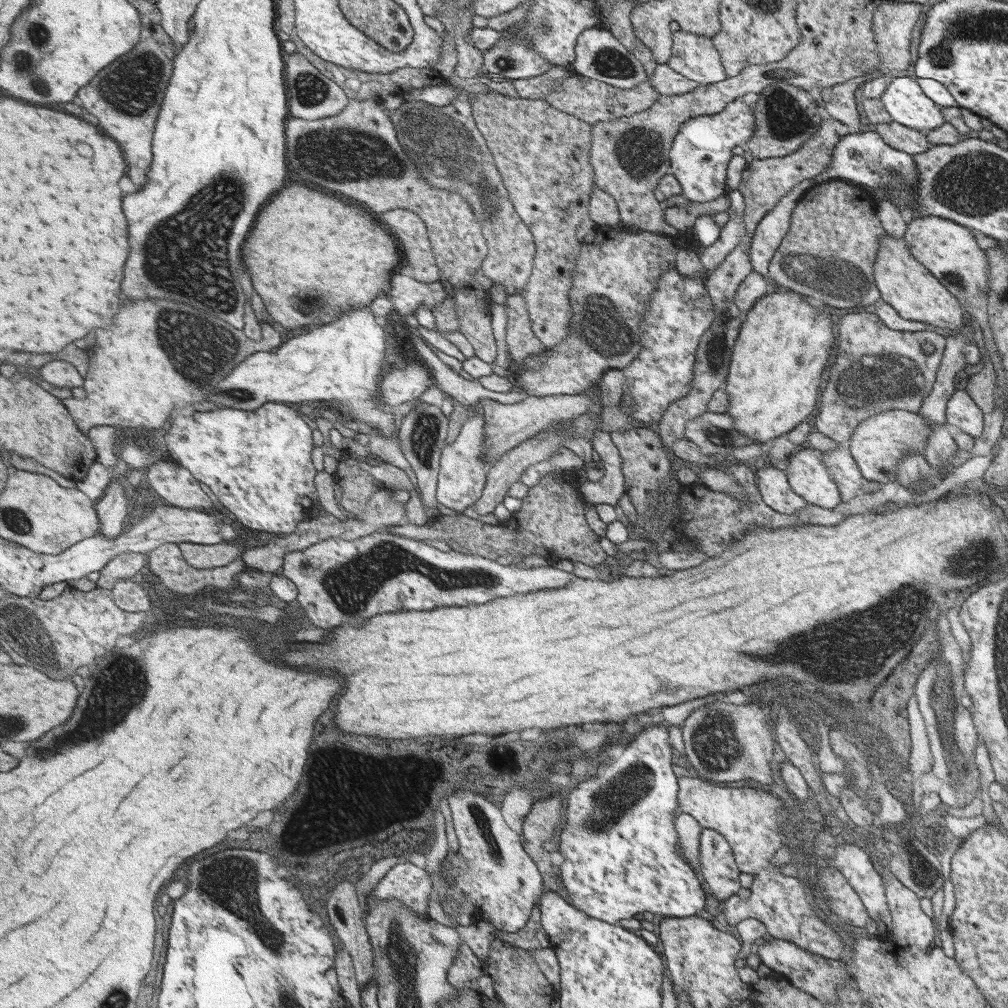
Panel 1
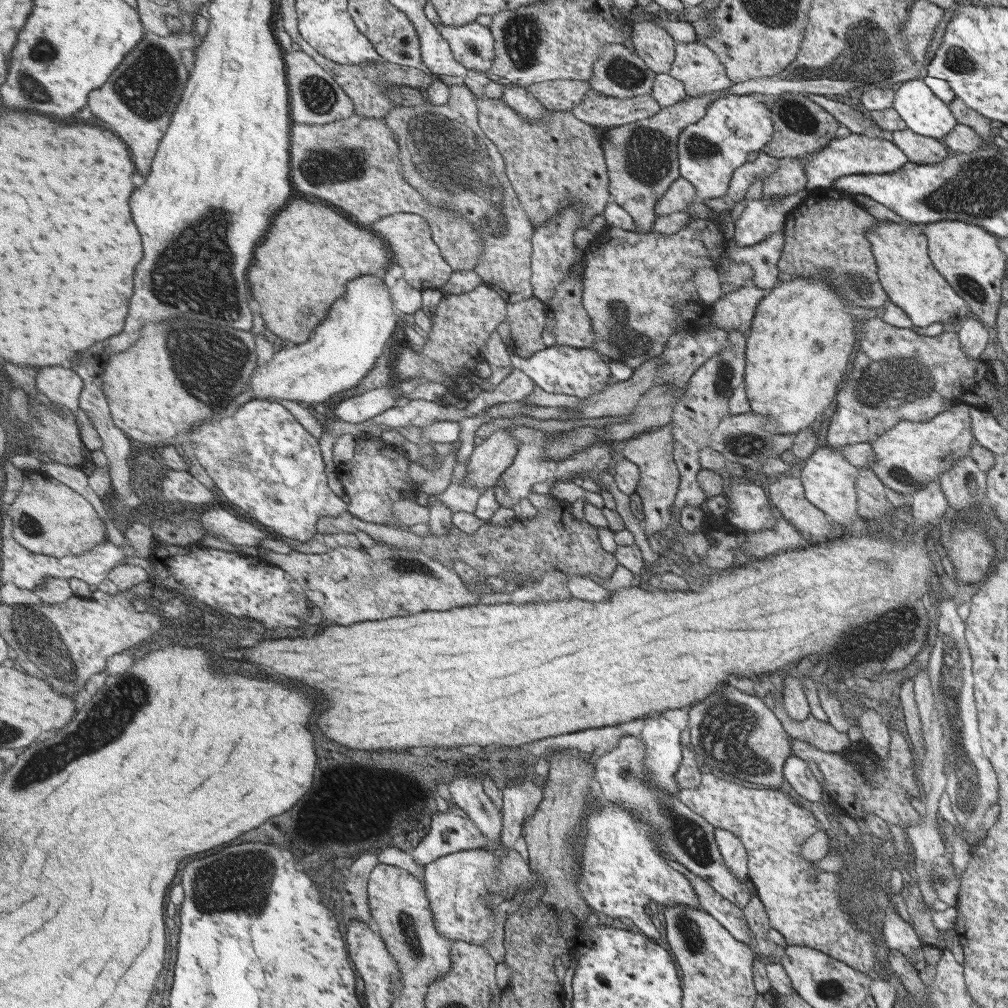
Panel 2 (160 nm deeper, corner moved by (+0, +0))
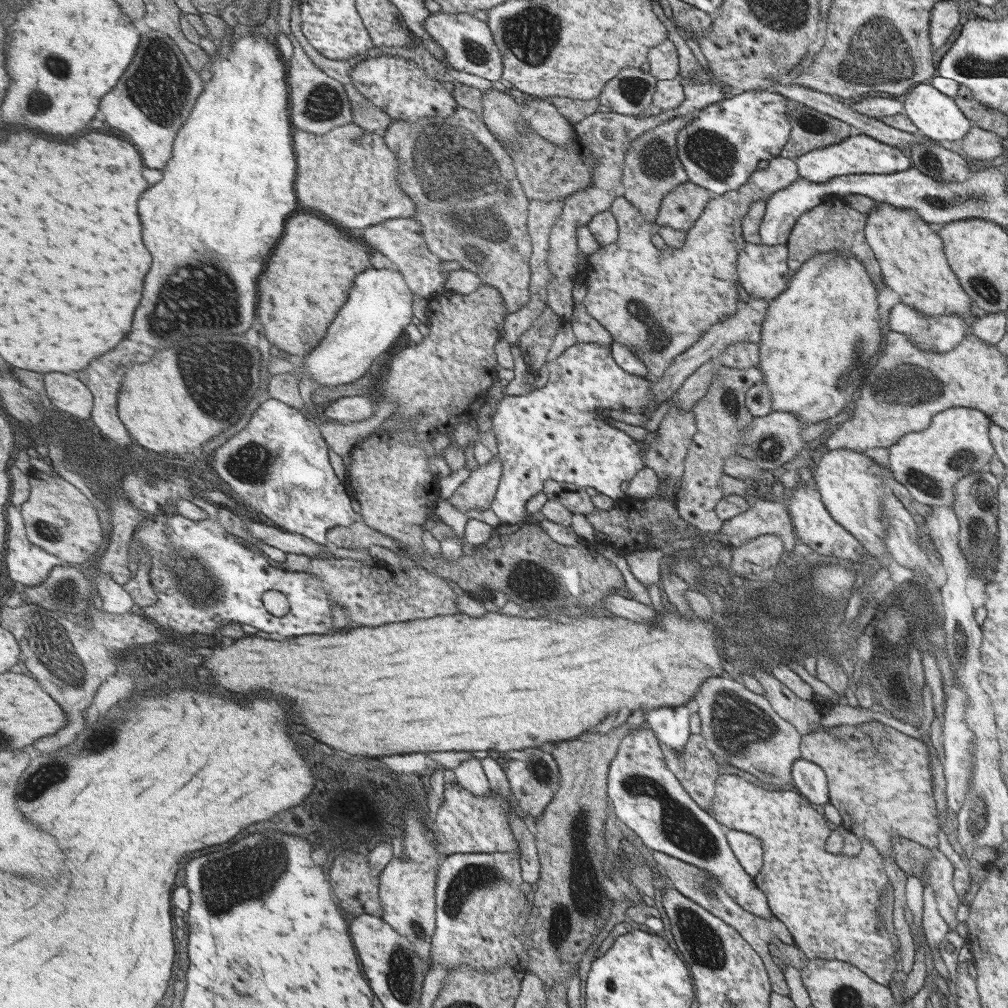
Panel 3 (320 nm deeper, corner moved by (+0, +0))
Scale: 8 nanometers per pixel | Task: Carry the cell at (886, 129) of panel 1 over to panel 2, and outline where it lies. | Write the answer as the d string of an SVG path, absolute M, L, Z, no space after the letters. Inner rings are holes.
M907 128L894 131L891 142L915 164L935 164L948 156L949 150L938 139L921 136Z

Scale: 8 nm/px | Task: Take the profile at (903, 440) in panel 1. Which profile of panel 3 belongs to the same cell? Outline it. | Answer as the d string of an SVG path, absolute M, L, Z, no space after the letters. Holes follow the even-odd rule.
M953 406L938 412L930 420L930 424L919 432L908 432L892 444L889 450L889 472L899 484L902 484L912 496L913 500L927 506L949 506L954 503L954 484L968 474L988 471L988 462L995 455L991 441L988 439L989 417L974 408Z

